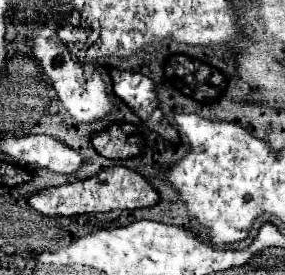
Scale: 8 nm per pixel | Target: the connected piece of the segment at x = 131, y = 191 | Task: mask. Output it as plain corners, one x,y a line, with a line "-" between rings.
108,167
106,171
100,171
100,175
88,179
88,181
76,181
72,185
62,185
54,189
46,189
42,193
36,193
28,199
28,205
32,205
42,215
84,215
84,213
108,213
108,211
134,211
142,207
152,207
160,201
158,191
136,171
126,167

